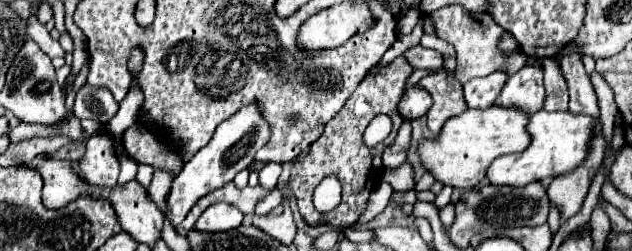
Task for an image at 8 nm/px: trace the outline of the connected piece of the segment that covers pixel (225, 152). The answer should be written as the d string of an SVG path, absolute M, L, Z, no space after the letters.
M255 105L243 107L239 115L233 115L227 121L223 121L217 127L215 135L211 137L211 141L195 153L195 157L183 167L183 171L171 183L171 193L167 195L167 211L165 211L171 225L177 227L201 197L233 181L233 177L239 171L247 169L249 163L253 161L253 155L269 141L269 135L271 135L269 125L263 121Z

